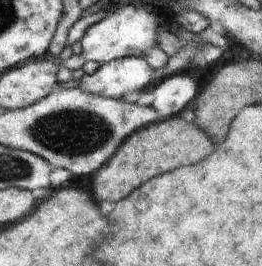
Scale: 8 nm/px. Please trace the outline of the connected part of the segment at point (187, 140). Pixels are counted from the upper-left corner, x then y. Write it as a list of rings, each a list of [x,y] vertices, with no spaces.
[[[180,116],[163,119],[161,122],[143,127],[129,137],[115,156],[99,169],[93,182],[93,196],[97,194],[99,200],[121,200],[149,178],[169,172],[177,166],[195,164],[207,158],[211,152],[213,144],[194,122],[187,122]]]

